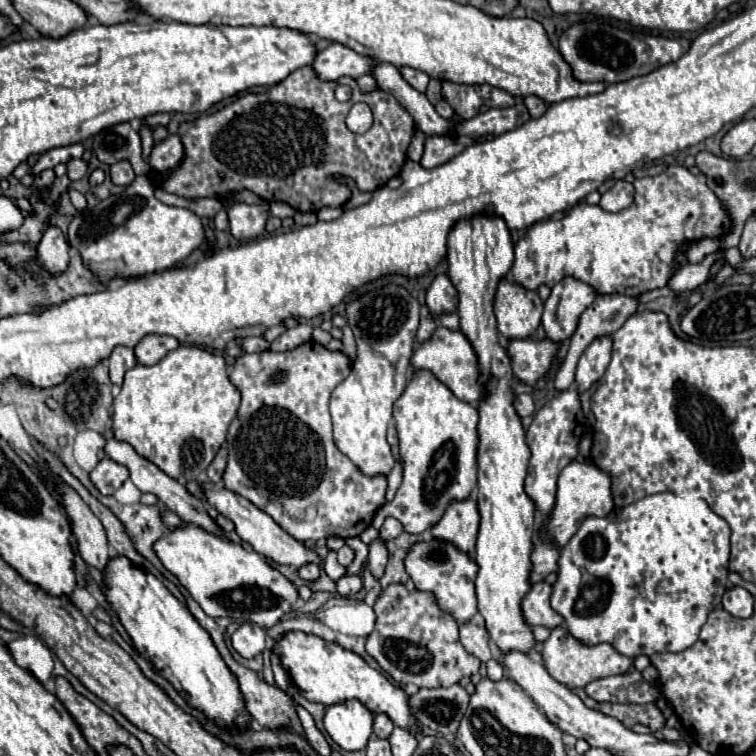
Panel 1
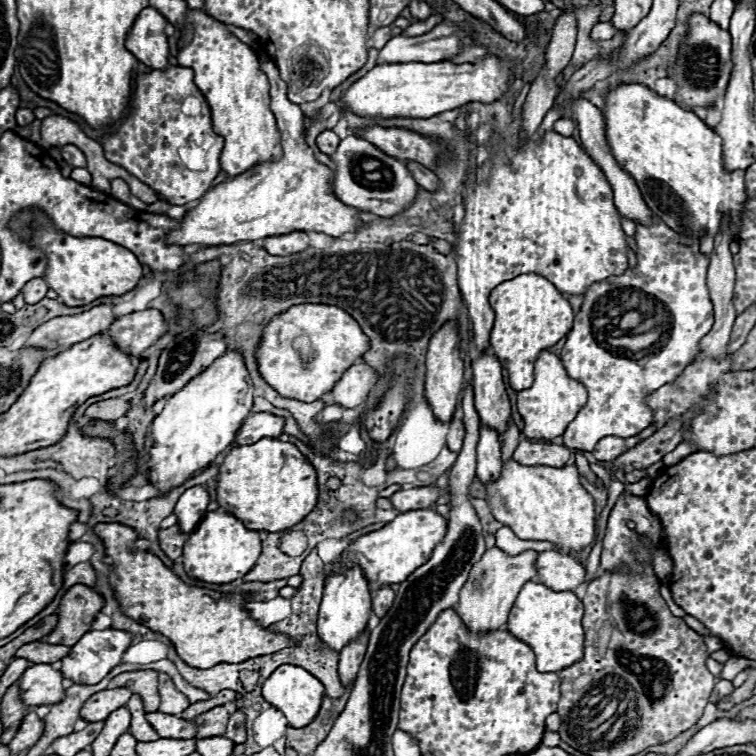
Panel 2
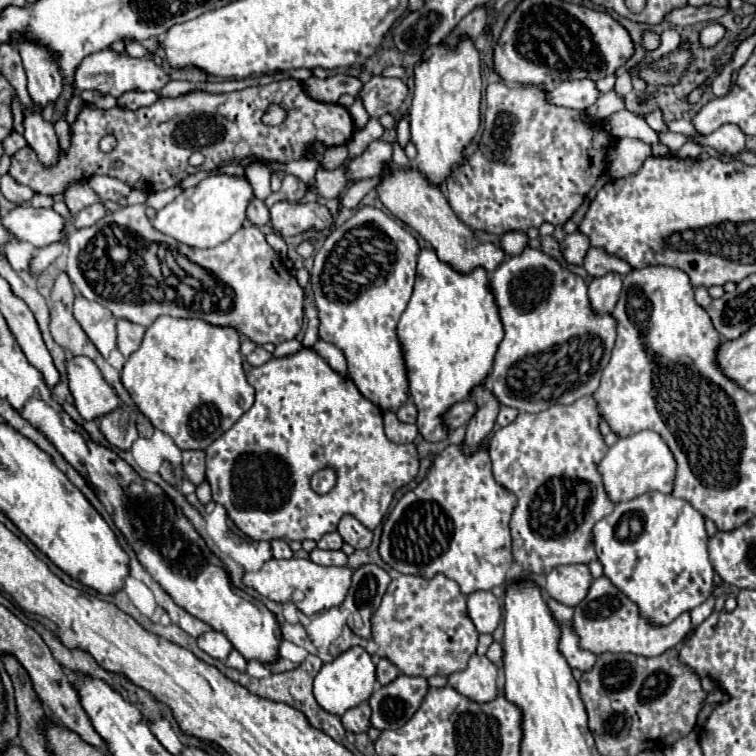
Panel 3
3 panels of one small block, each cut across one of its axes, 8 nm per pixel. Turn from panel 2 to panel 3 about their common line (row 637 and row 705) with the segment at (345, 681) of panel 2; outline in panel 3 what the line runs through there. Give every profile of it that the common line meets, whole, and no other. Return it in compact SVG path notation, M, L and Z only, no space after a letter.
M368 702L356 706L356 708L350 708L344 716L342 716L342 724L348 732L352 734L360 734L360 732L368 732L368 728L372 726L370 724L370 706Z

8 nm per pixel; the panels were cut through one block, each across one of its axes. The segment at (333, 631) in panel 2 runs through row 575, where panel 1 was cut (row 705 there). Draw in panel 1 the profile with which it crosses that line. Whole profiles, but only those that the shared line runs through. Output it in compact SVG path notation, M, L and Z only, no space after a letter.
M358 700L332 704L324 716L324 728L342 750L364 750L372 736L372 712Z

